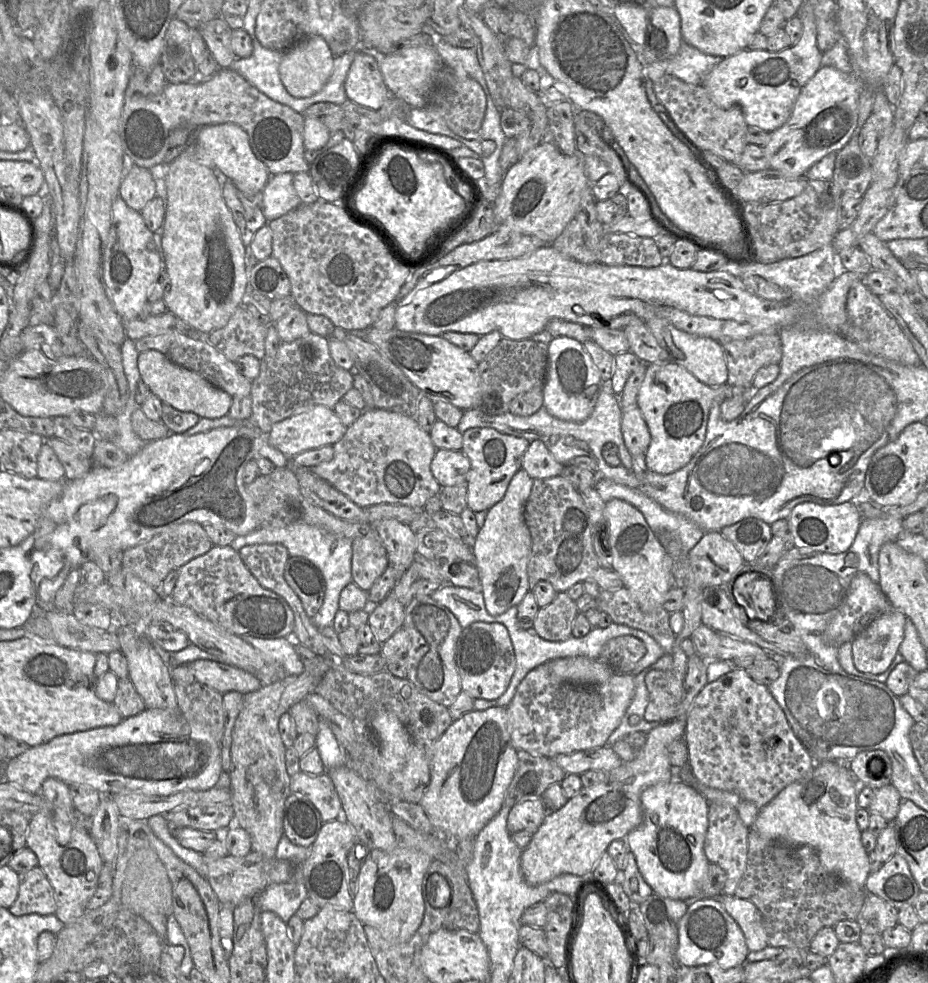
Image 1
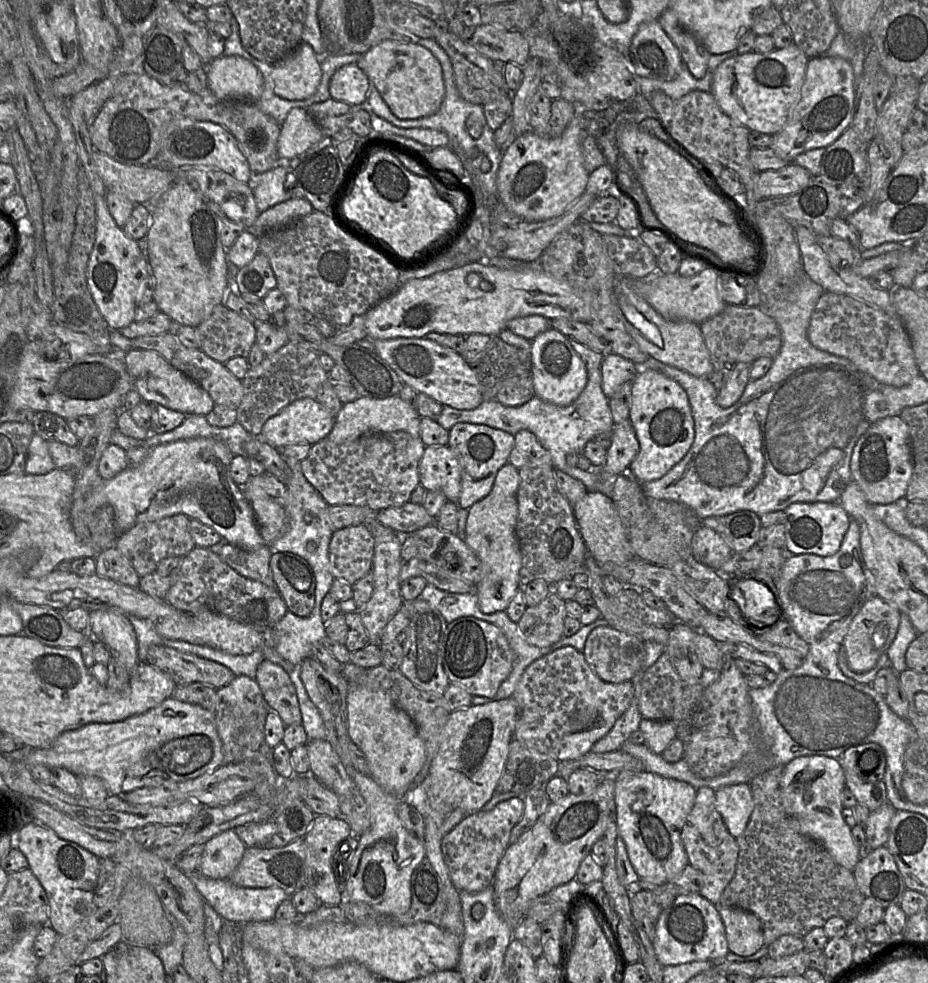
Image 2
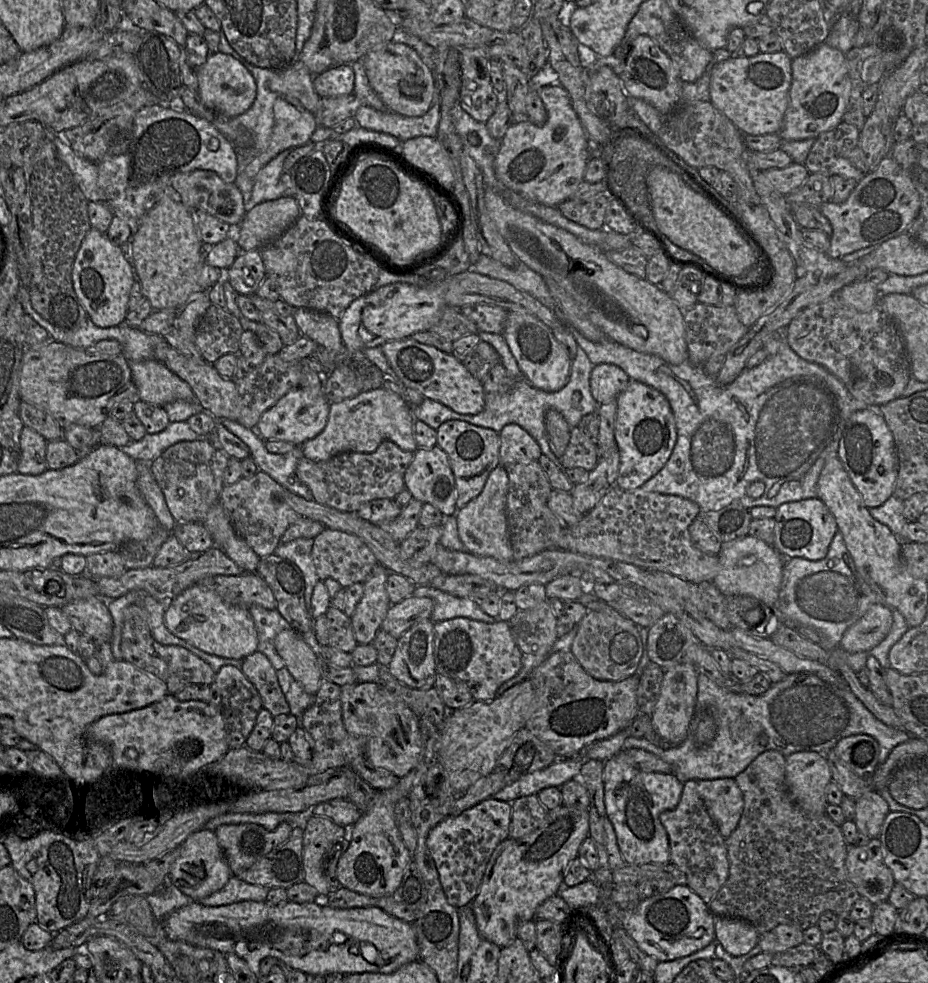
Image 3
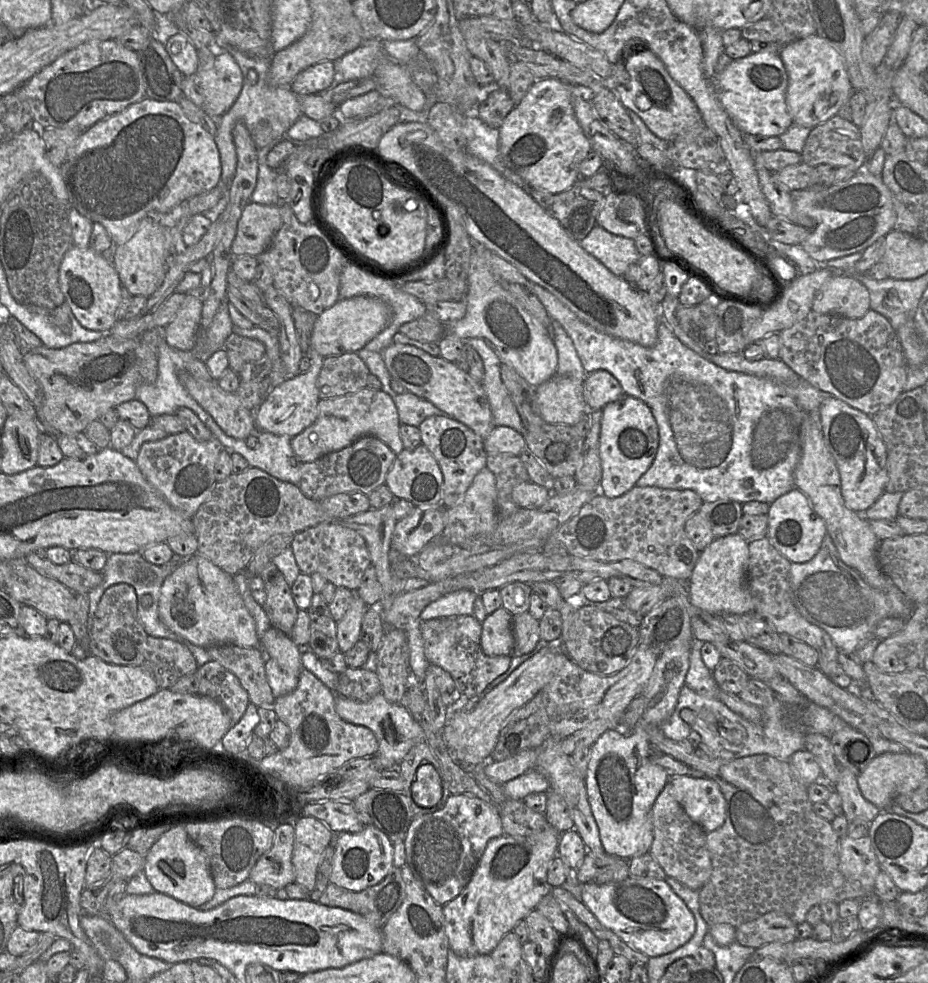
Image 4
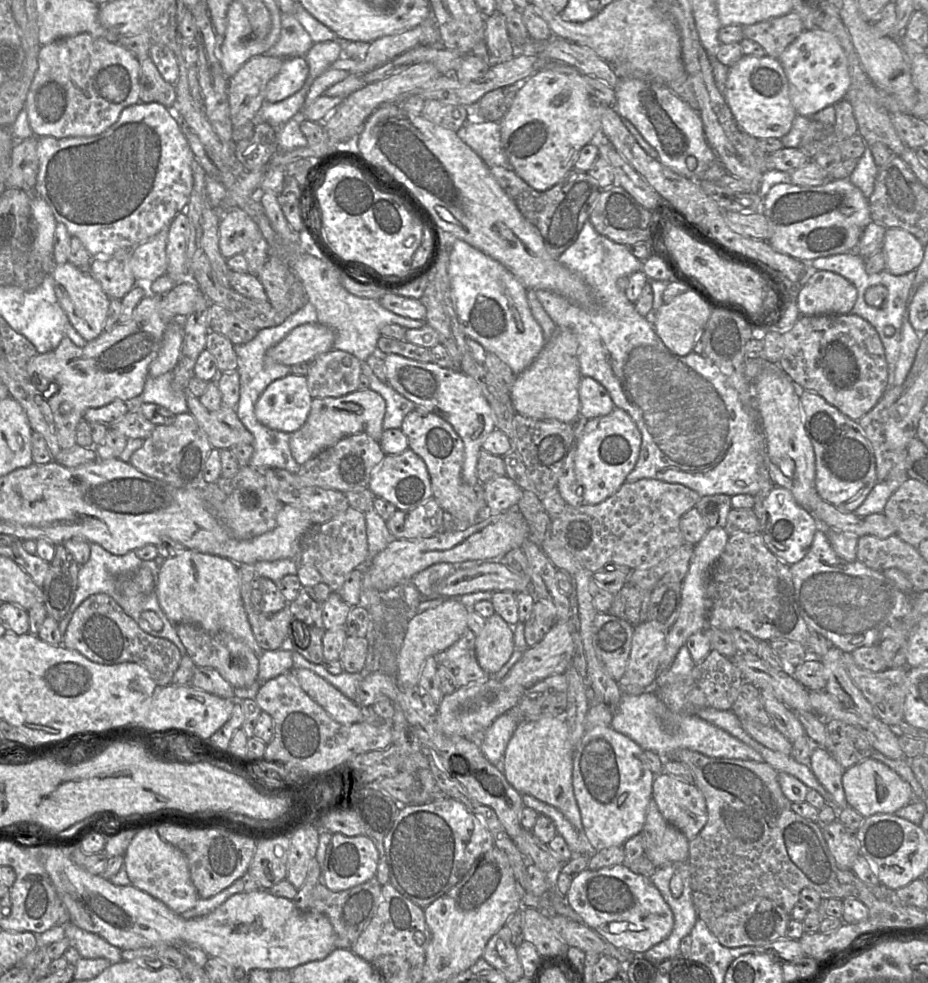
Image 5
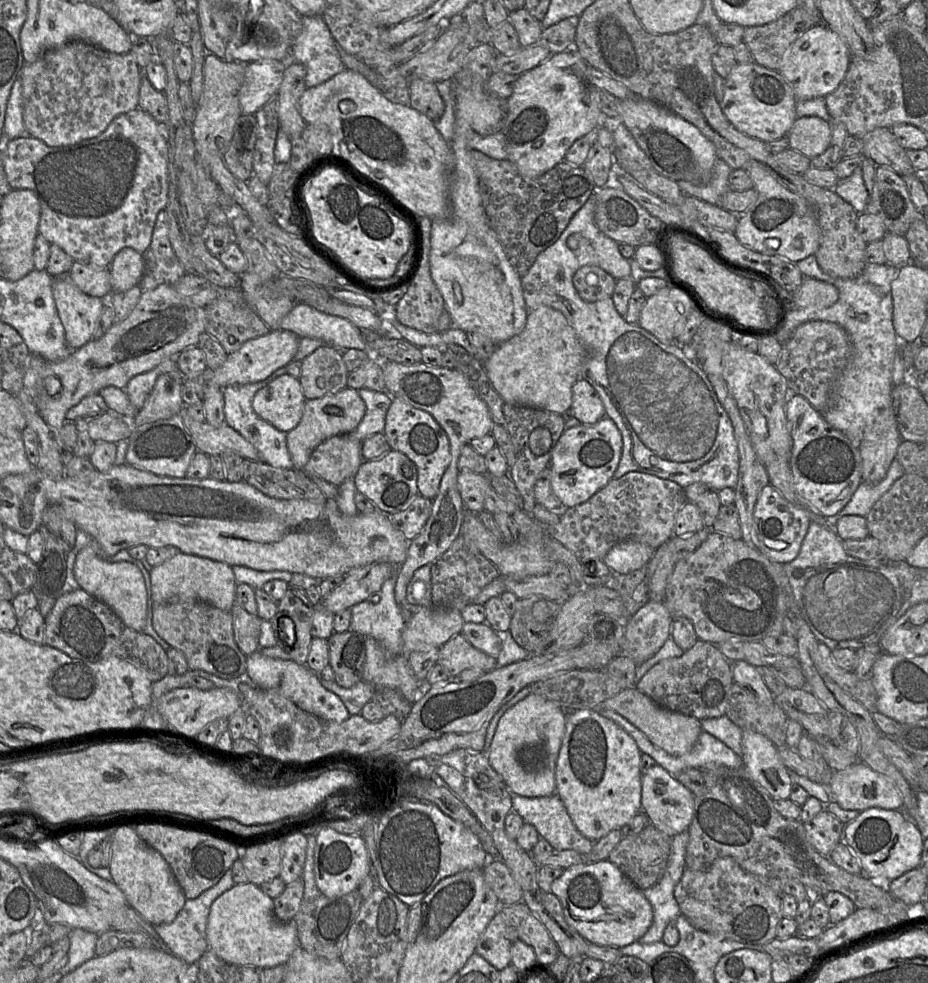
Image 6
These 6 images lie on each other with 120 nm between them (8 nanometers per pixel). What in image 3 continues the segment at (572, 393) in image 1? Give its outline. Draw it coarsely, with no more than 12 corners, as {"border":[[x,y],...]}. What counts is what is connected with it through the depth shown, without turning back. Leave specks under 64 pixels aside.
{"border":[[507,311],[502,337],[527,382],[557,392],[571,359],[552,330]]}

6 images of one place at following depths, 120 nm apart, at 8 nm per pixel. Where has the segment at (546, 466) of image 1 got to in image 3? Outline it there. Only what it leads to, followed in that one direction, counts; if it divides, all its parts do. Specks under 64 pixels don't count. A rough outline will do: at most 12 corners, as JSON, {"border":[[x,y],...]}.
{"border":[[516,424],[498,433],[499,465],[537,461],[535,439]]}

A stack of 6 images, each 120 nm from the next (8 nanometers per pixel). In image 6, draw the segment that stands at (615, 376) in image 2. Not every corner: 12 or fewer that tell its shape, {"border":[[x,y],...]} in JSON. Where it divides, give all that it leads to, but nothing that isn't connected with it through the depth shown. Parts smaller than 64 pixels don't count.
{"border":[[579,378],[572,387],[572,416],[581,424],[605,417],[596,390]]}

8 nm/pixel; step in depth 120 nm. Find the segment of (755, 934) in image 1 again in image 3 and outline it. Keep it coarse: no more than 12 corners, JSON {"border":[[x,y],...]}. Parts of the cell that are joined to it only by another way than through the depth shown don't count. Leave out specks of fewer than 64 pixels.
{"border":[[715,917],[715,942],[732,956],[759,941],[755,927]]}

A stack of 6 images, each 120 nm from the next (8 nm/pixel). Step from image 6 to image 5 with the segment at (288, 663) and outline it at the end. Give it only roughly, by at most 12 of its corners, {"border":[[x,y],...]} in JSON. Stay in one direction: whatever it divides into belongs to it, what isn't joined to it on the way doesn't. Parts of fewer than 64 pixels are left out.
{"border":[[293,668],[301,688],[336,722],[363,720],[363,709],[309,669]]}

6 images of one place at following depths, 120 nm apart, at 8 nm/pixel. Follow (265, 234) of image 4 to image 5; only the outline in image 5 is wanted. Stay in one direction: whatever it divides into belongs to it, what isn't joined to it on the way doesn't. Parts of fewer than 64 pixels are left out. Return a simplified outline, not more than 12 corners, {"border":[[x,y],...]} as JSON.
{"border":[[241,208],[219,220],[224,258],[243,254],[263,239],[255,220]]}

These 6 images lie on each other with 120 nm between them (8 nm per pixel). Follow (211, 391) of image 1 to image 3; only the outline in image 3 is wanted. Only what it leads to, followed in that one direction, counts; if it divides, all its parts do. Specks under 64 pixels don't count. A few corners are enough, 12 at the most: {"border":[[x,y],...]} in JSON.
{"border":[[161,361],[131,362],[140,400],[161,407],[196,401]]}

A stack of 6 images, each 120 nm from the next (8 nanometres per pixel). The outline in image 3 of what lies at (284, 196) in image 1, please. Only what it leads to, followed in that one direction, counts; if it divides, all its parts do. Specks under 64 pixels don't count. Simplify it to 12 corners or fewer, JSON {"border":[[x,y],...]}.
{"border":[[290,150],[278,154],[255,176],[246,210],[282,197],[279,177]]}

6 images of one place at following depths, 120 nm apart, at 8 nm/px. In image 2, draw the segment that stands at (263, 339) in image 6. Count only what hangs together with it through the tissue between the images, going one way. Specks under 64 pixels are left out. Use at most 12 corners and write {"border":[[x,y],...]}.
{"border":[[537,262],[408,281],[367,338],[491,337],[517,317],[588,324],[597,292]]}

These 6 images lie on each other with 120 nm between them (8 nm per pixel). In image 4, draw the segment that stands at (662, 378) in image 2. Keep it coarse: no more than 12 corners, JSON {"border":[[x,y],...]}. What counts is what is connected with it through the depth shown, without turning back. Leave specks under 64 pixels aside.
{"border":[[625,395],[602,408],[599,493],[636,486],[659,445],[650,407]]}

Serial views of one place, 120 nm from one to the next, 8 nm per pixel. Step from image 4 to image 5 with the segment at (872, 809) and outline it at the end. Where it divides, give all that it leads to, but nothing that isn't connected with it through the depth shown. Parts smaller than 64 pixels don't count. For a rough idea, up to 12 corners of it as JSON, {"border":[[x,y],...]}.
{"border":[[816,747],[809,767],[836,809],[847,807],[845,771],[827,749]]}

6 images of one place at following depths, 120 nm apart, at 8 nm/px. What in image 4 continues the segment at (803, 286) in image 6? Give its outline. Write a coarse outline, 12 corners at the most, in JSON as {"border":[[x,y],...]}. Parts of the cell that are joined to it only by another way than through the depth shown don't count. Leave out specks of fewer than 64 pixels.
{"border":[[834,275],[811,310],[861,318],[870,294],[852,275]]}

